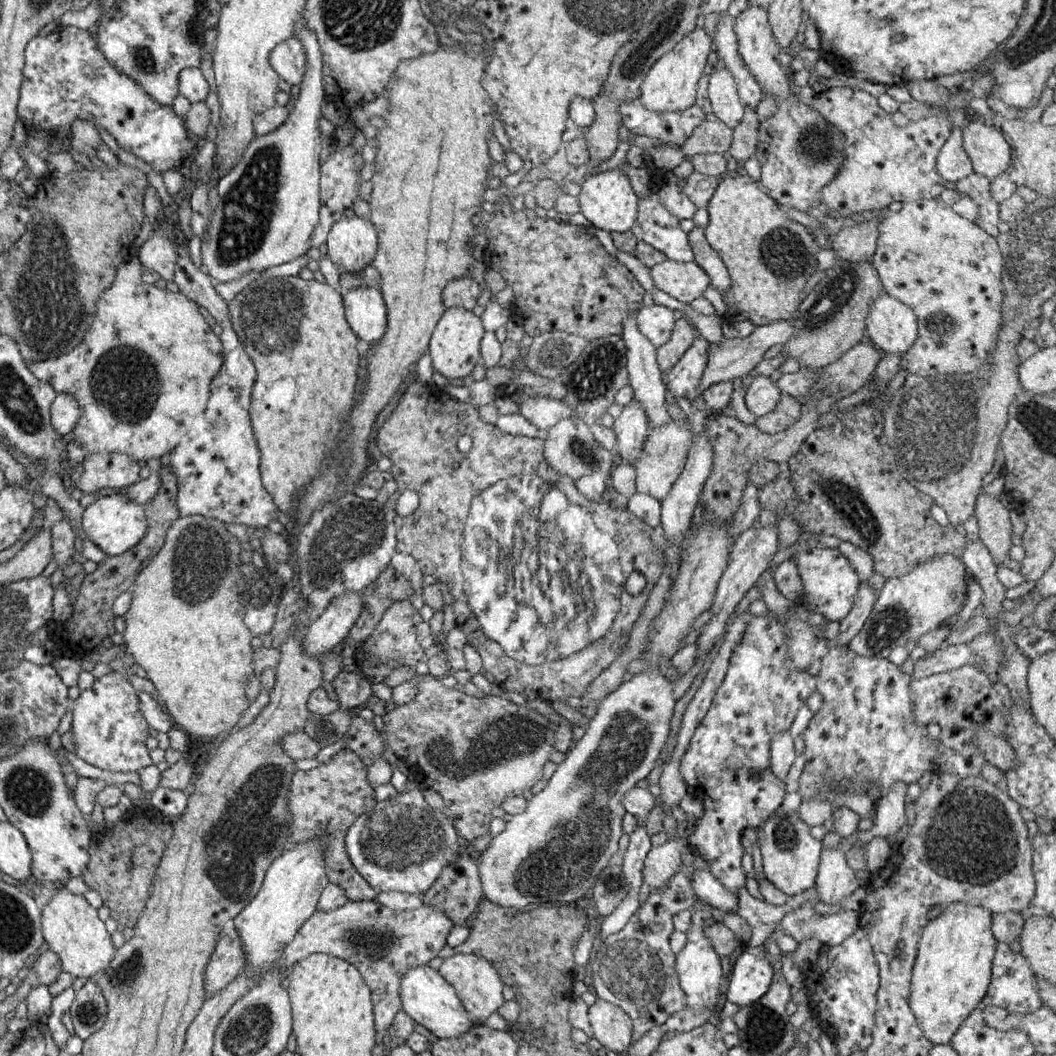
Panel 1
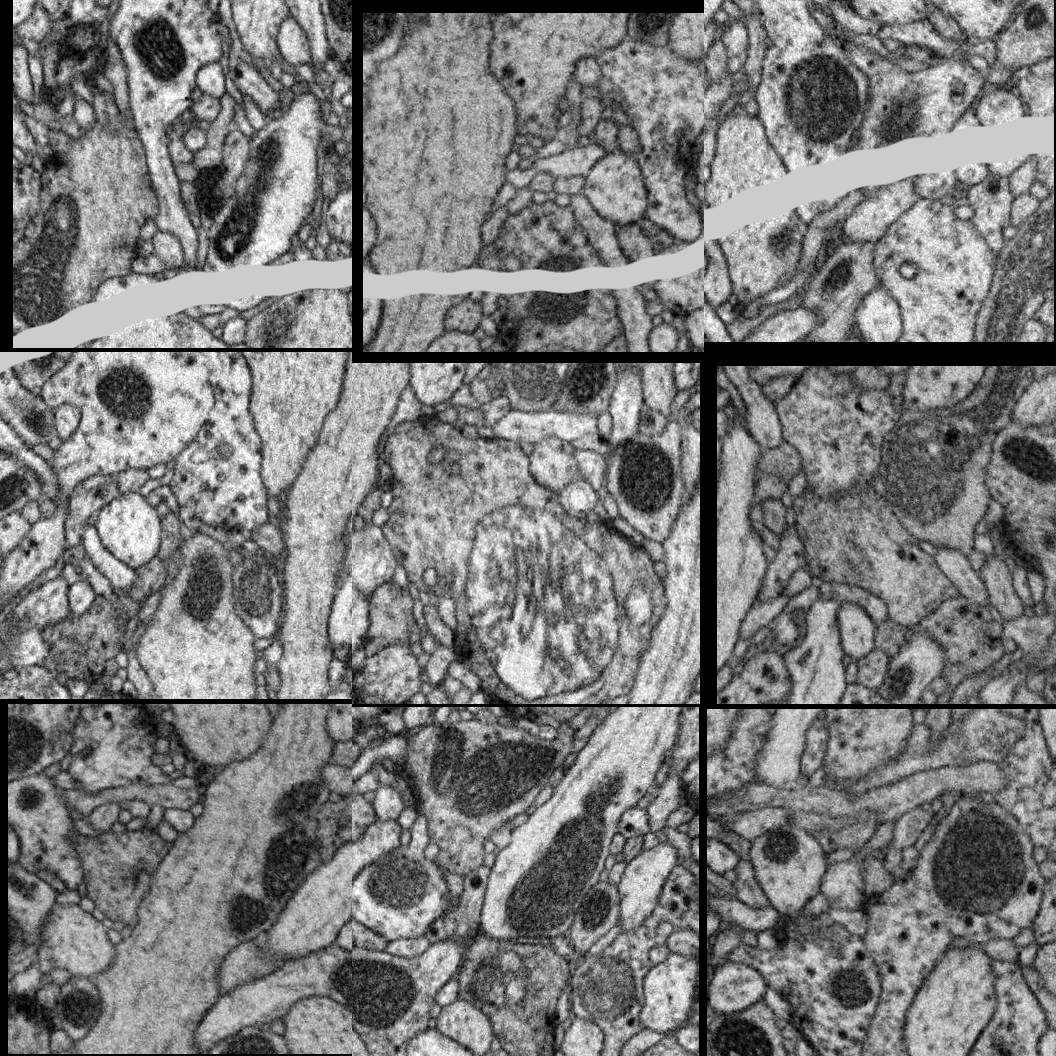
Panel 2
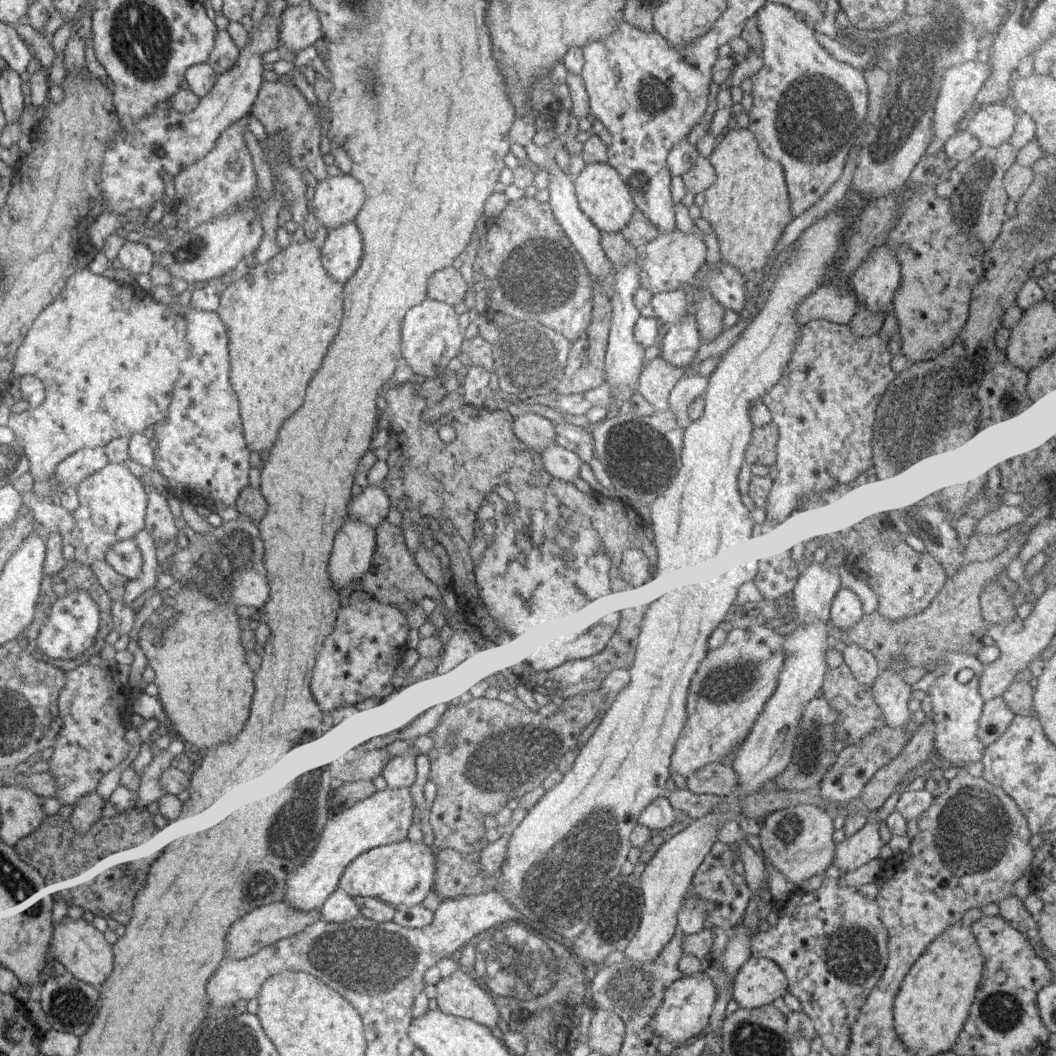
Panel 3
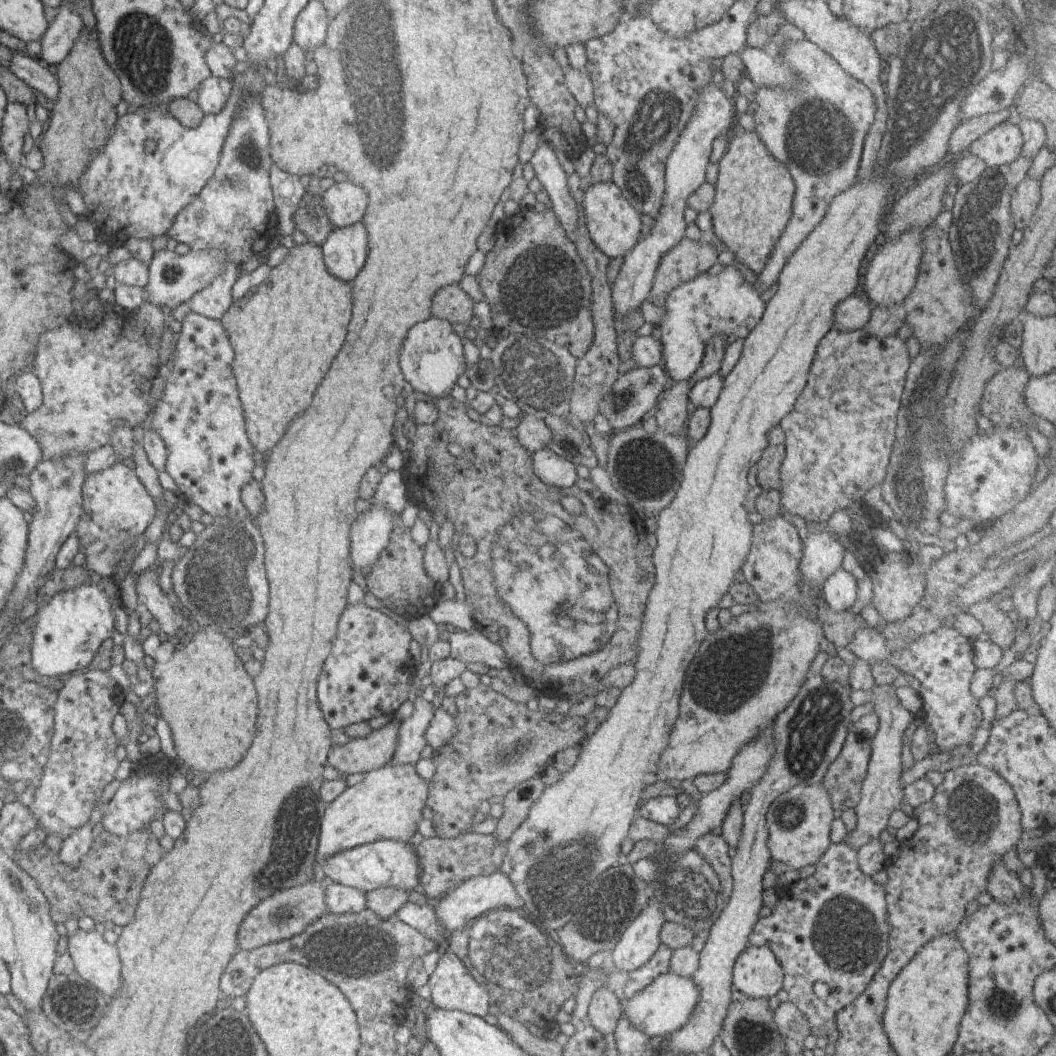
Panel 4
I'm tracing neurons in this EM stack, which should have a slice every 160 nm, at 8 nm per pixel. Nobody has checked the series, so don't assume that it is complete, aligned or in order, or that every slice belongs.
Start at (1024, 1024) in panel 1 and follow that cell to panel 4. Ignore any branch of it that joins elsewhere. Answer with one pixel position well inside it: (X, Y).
(1054, 992)

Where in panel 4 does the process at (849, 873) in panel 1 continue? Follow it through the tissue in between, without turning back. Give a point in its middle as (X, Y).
(881, 794)

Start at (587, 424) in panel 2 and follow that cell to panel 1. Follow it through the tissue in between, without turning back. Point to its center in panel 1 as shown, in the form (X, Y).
(545, 413)

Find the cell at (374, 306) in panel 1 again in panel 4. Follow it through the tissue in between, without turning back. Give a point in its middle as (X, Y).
(345, 249)

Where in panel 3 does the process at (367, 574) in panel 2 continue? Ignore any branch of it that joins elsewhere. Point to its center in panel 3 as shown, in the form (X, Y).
(371, 507)

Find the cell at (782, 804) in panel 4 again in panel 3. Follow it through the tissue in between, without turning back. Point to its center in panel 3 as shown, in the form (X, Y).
(799, 842)

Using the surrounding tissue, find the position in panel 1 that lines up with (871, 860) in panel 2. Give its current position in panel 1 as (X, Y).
(864, 834)

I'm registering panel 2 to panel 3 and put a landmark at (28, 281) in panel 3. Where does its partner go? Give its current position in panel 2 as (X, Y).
(61, 281)

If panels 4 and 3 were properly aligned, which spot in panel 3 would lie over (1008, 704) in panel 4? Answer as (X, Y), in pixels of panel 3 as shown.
(1012, 712)

